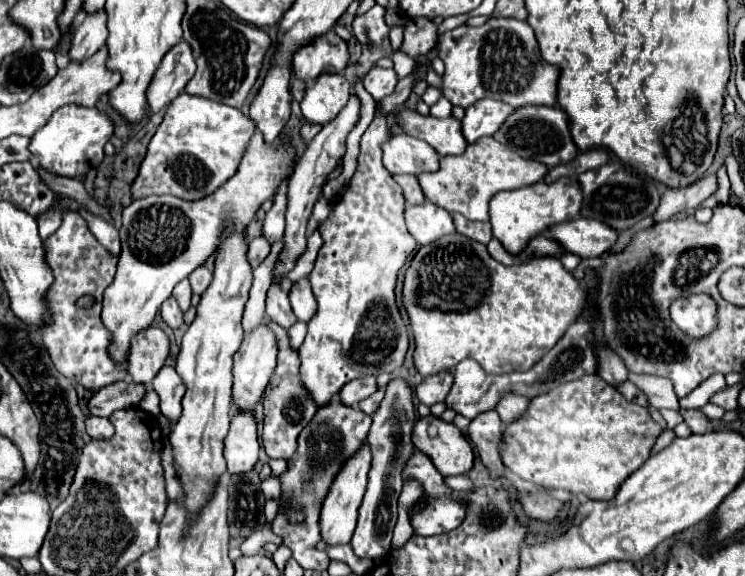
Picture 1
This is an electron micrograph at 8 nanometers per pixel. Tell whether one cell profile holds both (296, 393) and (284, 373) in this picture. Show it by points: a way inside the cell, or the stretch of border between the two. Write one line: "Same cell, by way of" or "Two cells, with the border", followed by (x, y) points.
Same cell, by way of (286, 384)

